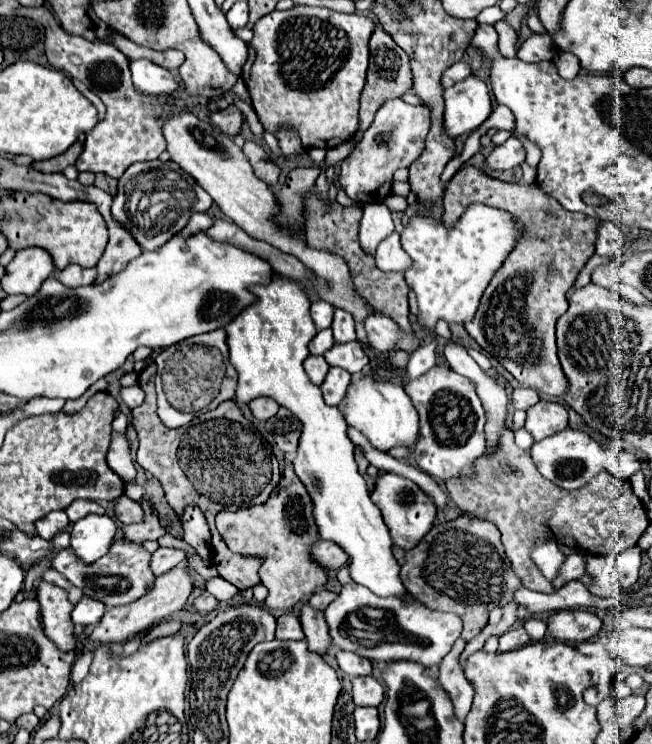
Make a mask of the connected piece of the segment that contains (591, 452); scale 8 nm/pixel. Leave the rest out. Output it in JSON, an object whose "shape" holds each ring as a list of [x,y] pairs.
{"shape":[[[564,429],[558,435],[552,435],[548,439],[536,441],[530,447],[530,455],[534,465],[538,467],[538,471],[550,479],[552,483],[556,483],[558,487],[564,489],[578,489],[582,485],[586,485],[596,473],[604,471],[604,449],[600,447],[598,441],[594,441],[588,433],[584,431],[574,431],[574,429]]]}

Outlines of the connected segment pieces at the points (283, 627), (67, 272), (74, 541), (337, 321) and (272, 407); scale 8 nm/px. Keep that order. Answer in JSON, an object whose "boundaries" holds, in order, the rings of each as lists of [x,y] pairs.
{"boundaries":[[[[284,613],[284,615],[278,617],[276,639],[282,639],[282,641],[288,641],[288,639],[292,639],[292,641],[304,639],[304,633],[302,633],[298,615],[294,615],[294,613]]],[[[68,265],[64,271],[54,269],[52,275],[56,279],[60,279],[60,283],[64,283],[66,287],[90,285],[94,281],[94,269],[84,269],[84,267],[78,267],[78,265]]],[[[86,515],[74,523],[70,531],[70,547],[82,561],[92,563],[108,553],[116,529],[116,519],[110,515]]],[[[344,309],[334,311],[332,331],[334,331],[334,341],[336,343],[348,343],[348,341],[356,339],[356,329],[354,329],[352,315],[348,311],[344,311]]],[[[268,397],[254,399],[248,407],[252,409],[252,415],[254,415],[258,421],[268,421],[268,419],[274,417],[276,411],[280,409],[280,405],[278,405],[274,399],[268,399]]]]}

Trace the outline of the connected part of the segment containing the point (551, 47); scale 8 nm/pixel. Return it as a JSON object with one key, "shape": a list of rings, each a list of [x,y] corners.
{"shape":[[[532,33],[518,49],[518,57],[528,63],[552,59],[554,53],[556,53],[556,45],[548,33]]]}

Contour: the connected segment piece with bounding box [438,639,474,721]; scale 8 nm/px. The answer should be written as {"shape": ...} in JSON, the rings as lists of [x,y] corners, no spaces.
{"shape":[[[458,639],[454,643],[450,653],[440,663],[440,677],[438,677],[440,685],[450,695],[454,711],[456,711],[456,717],[460,721],[466,719],[466,715],[468,715],[468,711],[472,707],[472,697],[474,697],[474,689],[468,683],[468,679],[464,677],[464,671],[460,669],[460,665],[458,665],[458,657],[460,657],[464,645],[466,643],[462,639]]]}

